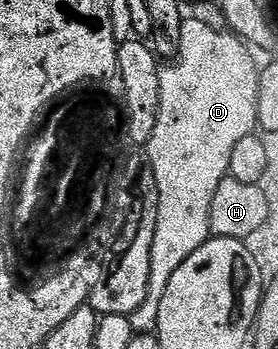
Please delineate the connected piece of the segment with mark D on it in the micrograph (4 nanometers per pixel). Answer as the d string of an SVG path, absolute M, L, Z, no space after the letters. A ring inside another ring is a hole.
M183 20L178 53L167 64L170 66L162 69L156 131L152 131L152 139L148 146L150 152L148 169L156 175L158 214L156 231L152 235L152 267L148 275L148 296L146 301L140 303L140 307L136 307L136 311L132 311L129 315L132 329L136 333L157 330L160 299L164 299L164 291L172 275L176 275L176 271L183 265L184 259L192 255L192 251L200 251L200 247L204 247L204 243L212 236L210 232L212 195L216 195L216 187L220 187L220 183L230 172L232 150L236 148L236 143L240 143L240 139L251 136L259 128L260 69L259 66L254 66L255 54L242 38L235 37L233 32L225 28L222 29L213 29L206 21Z

